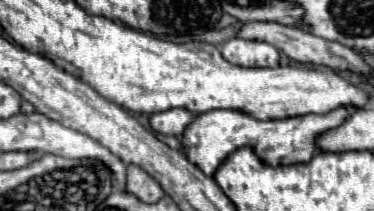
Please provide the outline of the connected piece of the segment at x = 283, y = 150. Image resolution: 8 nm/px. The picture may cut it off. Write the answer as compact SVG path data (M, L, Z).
M344 105L326 115L308 113L308 115L300 115L300 117L260 121L244 111L218 109L218 111L208 111L208 113L198 115L198 119L194 119L194 123L190 123L190 127L186 129L186 135L182 137L182 145L184 145L184 153L188 155L188 159L194 165L202 167L202 171L206 171L206 175L210 175L210 177L216 173L220 163L230 153L234 153L238 147L244 147L244 145L252 145L256 155L272 167L308 163L314 155L320 153L320 149L316 145L318 137L322 133L326 133L328 129L342 125L354 111L356 111L354 107Z

